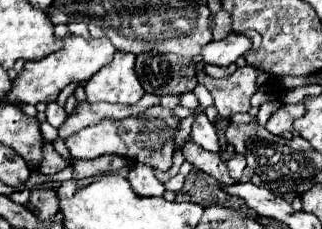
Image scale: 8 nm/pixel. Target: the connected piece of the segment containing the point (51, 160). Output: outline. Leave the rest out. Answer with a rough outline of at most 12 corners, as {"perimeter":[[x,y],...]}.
{"perimeter":[[43,142],[39,172],[55,174],[69,162],[55,152],[51,142]]}

